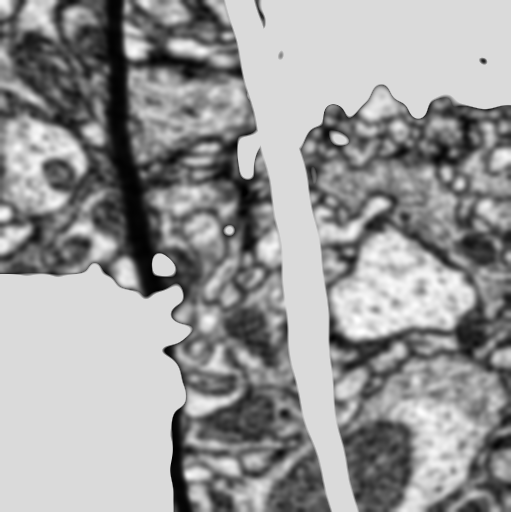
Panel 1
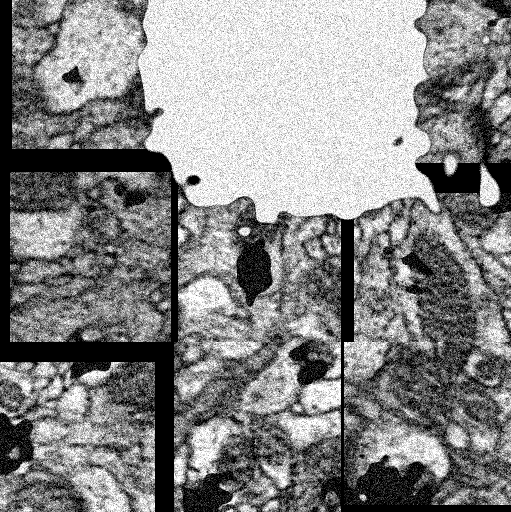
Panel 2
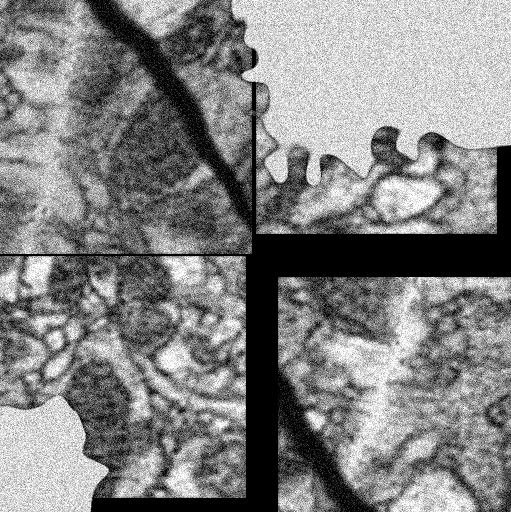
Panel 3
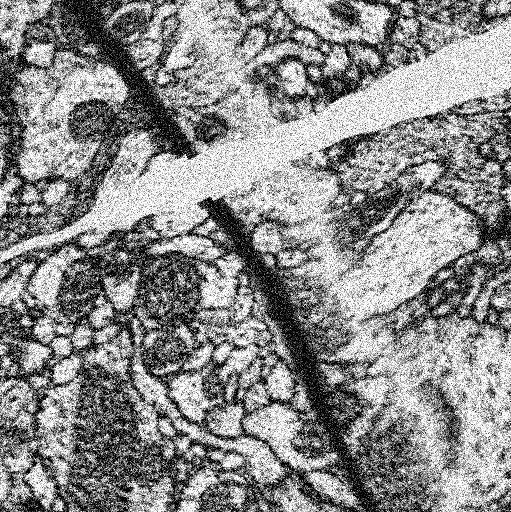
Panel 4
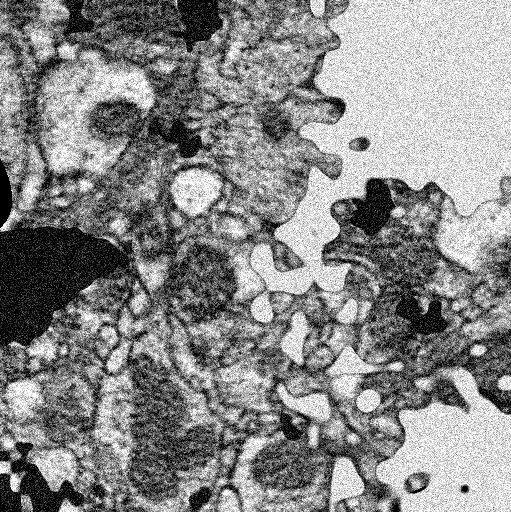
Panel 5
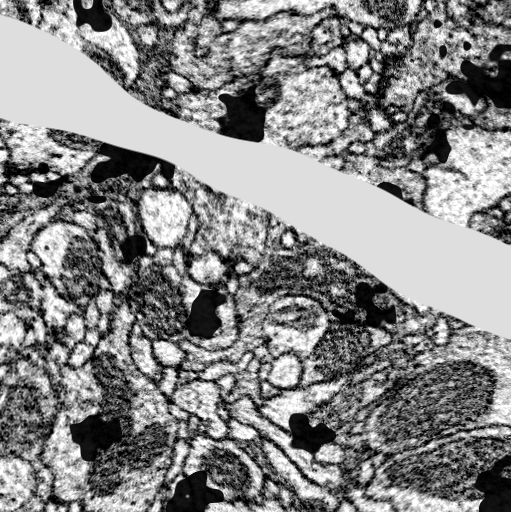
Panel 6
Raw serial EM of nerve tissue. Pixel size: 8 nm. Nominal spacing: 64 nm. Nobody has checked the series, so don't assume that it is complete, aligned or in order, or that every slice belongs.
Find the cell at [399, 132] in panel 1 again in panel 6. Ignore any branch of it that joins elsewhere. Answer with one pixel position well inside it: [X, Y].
[404, 36]

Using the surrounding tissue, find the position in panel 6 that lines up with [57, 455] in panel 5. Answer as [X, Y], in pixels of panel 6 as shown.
[13, 466]

